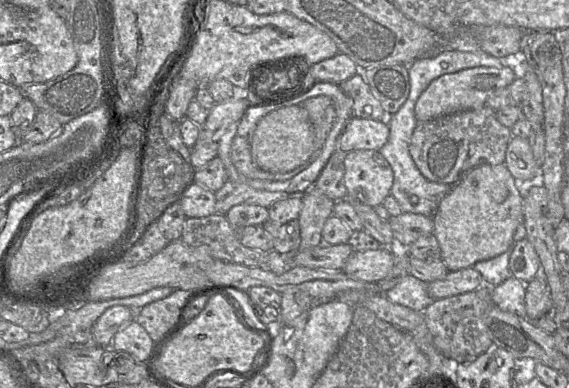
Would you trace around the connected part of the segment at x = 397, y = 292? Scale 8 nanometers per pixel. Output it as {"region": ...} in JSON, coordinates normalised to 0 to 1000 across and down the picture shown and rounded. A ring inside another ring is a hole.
{"region":[[[724,709],[712,711],[675,763],[689,781],[717,791],[731,804],[743,804],[761,773],[750,753],[750,729]]]}

